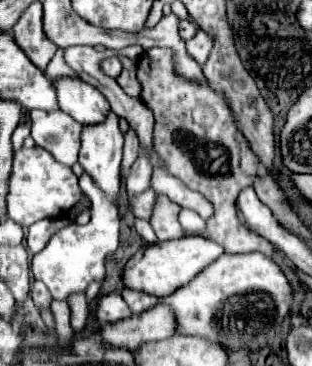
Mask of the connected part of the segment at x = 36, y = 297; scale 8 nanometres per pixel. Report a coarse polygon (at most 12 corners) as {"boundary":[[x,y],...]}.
{"boundary":[[32,282],[30,296],[38,308],[52,302],[46,284]]}

